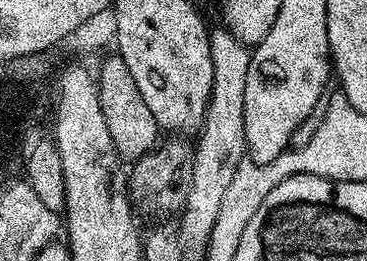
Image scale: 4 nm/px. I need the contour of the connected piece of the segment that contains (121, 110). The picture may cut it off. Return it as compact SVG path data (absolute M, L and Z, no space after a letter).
M112 54L103 65L97 68L99 85L99 101L101 114L105 114L105 126L109 126L109 138L113 138L113 146L120 157L134 162L146 152L151 151L161 139L159 123L153 118L149 106L145 106L145 98L141 98L141 90L137 90L137 82L133 82L133 74L129 74L129 66L125 66L123 57Z

